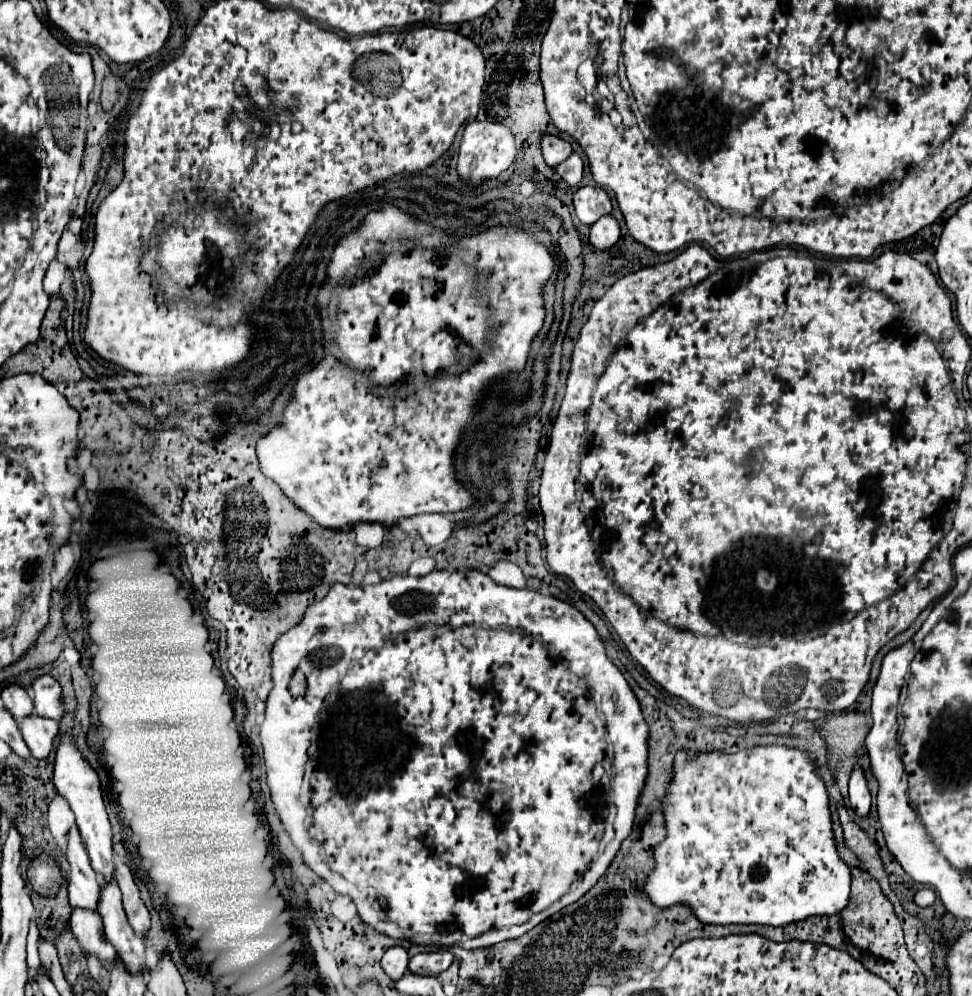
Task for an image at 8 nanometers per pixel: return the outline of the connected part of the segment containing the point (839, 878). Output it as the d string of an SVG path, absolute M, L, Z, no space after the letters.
M757 746L757 748L751 748L751 750L741 750L737 754L721 754L721 752L711 752L711 754L697 754L695 758L687 758L685 752L679 752L677 758L675 758L675 778L673 778L673 784L671 784L671 790L669 790L669 798L663 800L663 808L665 808L665 818L667 818L667 838L657 846L655 850L655 870L649 874L647 882L645 882L645 892L647 896L651 898L653 904L661 906L661 908L667 908L671 904L677 904L677 902L687 902L691 904L691 908L695 910L697 918L703 922L703 924L767 924L767 926L785 926L785 924L791 924L791 922L799 922L799 920L805 920L809 916L831 916L831 914L839 914L847 902L849 902L849 892L851 892L851 872L849 868L841 862L841 858L837 856L837 846L835 846L835 840L833 840L833 832L831 832L831 814L829 814L829 804L827 804L827 792L825 792L825 784L823 780L819 778L817 774L817 766L813 760L809 760L807 752L801 752L801 750L793 750L793 748L787 748L787 746Z

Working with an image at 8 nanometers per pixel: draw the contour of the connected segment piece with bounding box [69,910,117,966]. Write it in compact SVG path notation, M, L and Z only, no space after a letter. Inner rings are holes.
M73 910L69 926L71 926L71 932L75 934L81 950L87 956L95 956L105 966L117 962L115 948L105 938L103 926L101 926L101 916L97 912L93 912L93 910Z

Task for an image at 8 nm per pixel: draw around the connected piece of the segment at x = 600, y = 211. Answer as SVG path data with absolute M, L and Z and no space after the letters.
M583 186L573 194L573 206L577 218L585 224L591 226L595 224L601 216L611 214L611 198L609 194L599 188L599 186Z

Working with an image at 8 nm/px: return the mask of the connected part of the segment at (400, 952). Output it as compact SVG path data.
M401 946L389 948L381 958L381 968L391 980L399 980L407 972L407 964L409 964L409 954Z

